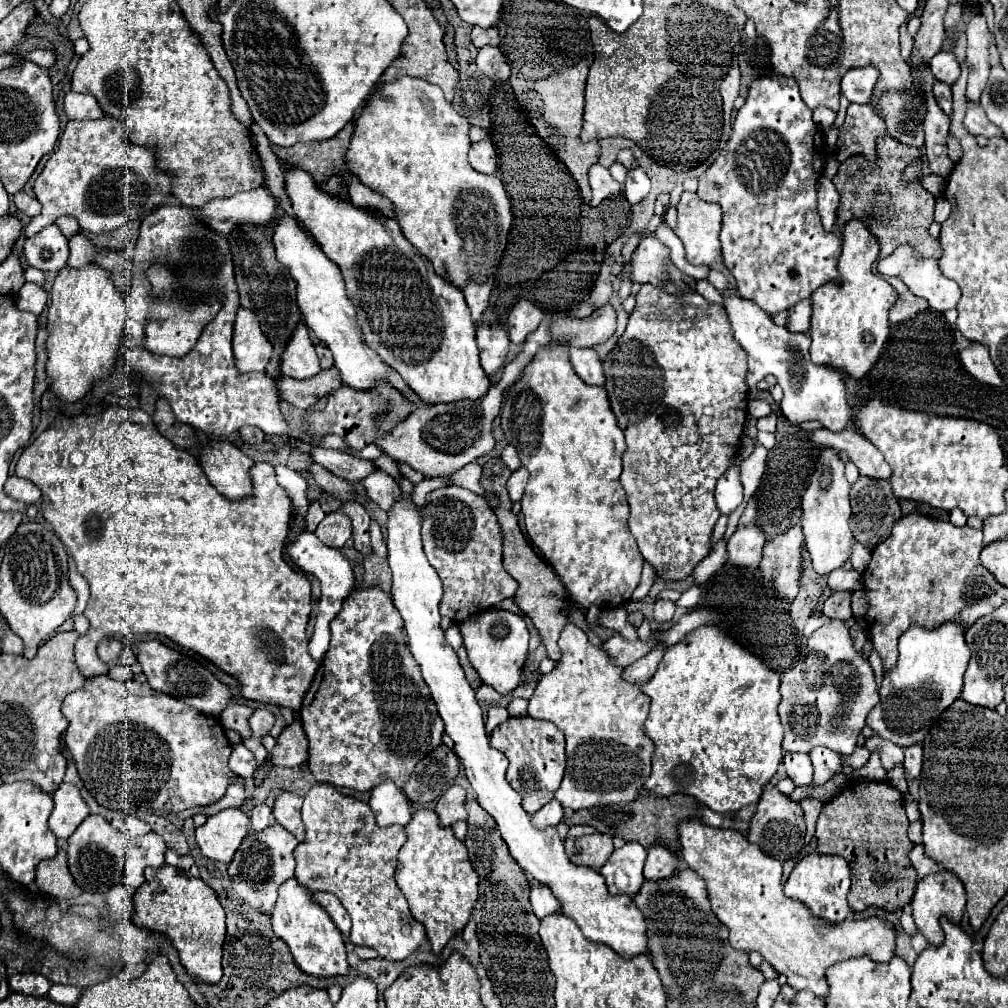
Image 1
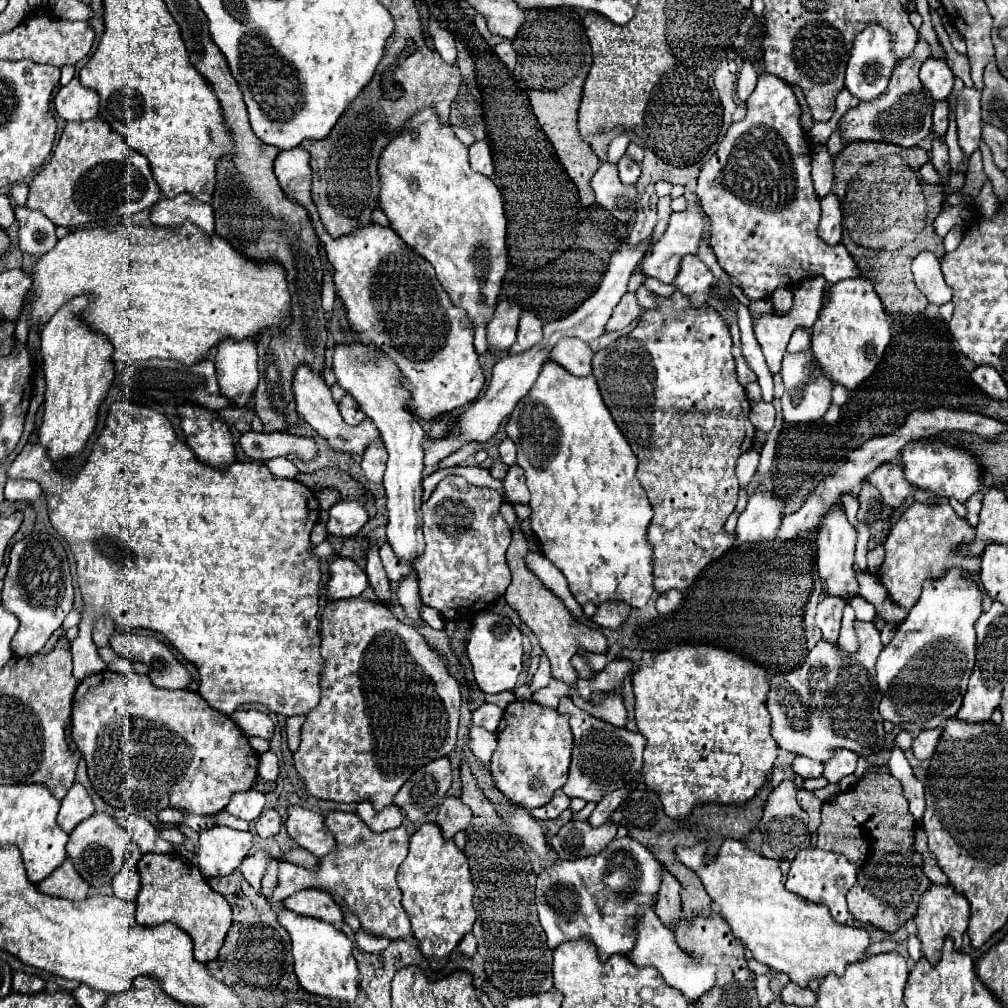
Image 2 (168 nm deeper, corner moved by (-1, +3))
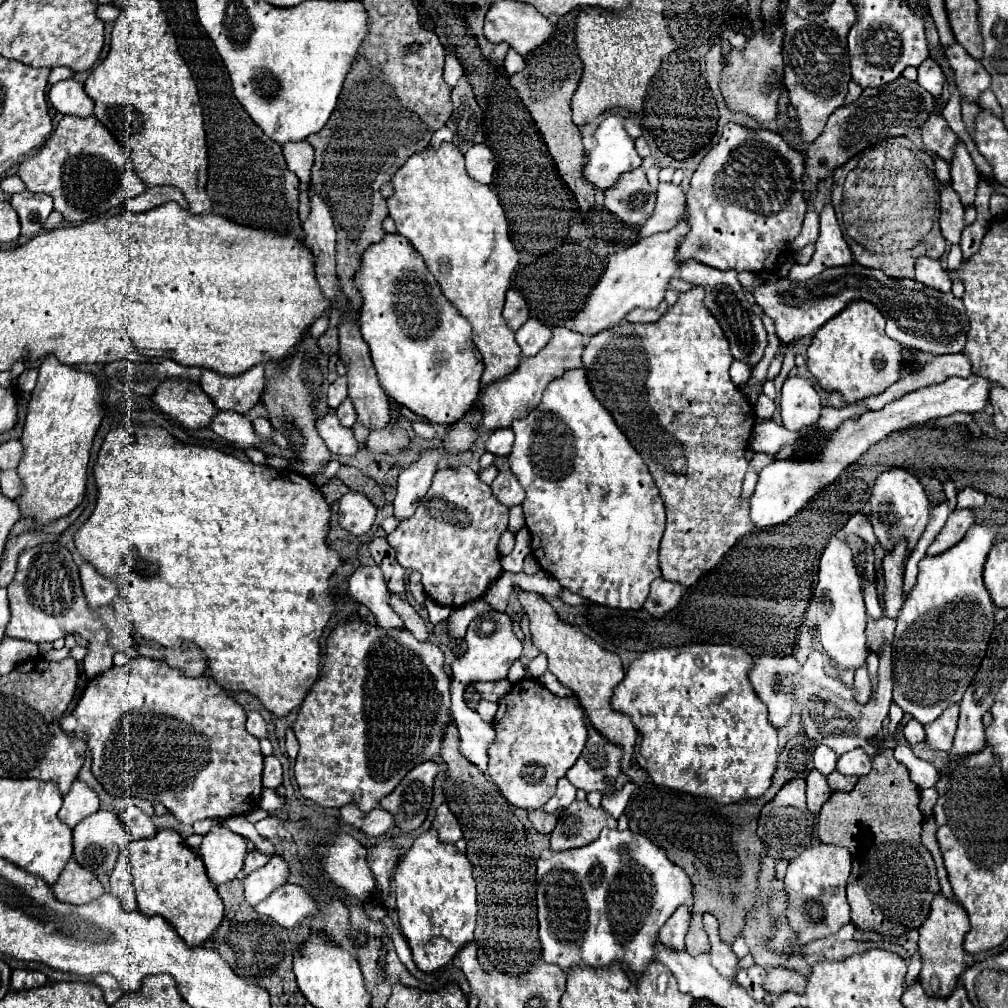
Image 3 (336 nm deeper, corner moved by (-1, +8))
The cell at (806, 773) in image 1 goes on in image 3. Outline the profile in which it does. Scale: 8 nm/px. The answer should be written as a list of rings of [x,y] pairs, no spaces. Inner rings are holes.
[[[818,746],[814,752],[814,768],[818,772],[822,772],[824,776],[828,776],[830,772],[836,770],[836,760],[838,760],[836,752],[828,746]]]

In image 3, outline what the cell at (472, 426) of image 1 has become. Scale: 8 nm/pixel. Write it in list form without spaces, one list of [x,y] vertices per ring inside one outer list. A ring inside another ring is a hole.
[[[328,412],[324,418],[320,418],[318,432],[324,444],[330,448],[330,452],[338,456],[353,456],[359,449],[353,431],[340,426],[340,420],[336,418],[334,412]]]

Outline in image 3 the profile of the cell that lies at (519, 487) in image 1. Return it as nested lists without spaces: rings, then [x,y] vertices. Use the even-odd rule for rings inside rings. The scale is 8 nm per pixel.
[[[510,470],[506,472],[498,472],[496,480],[492,482],[492,492],[496,496],[496,500],[500,504],[504,504],[506,508],[518,506],[524,500],[524,488],[520,486],[520,482],[516,480],[516,476],[512,476]]]

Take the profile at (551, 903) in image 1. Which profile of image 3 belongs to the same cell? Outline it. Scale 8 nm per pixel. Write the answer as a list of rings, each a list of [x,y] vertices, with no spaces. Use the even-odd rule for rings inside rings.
[[[604,828],[594,842],[582,848],[564,852],[544,850],[536,864],[536,882],[538,936],[542,946],[542,960],[560,966],[564,974],[576,966],[606,968],[618,962],[628,972],[628,978],[636,982],[648,970],[648,964],[656,960],[654,944],[660,928],[674,914],[676,908],[686,906],[688,910],[692,910],[694,904],[694,890],[690,878],[664,856],[662,848],[656,848],[648,838],[630,830],[620,832]]]

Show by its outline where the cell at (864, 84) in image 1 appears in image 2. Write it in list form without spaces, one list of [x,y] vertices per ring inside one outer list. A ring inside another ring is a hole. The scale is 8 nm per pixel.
[[[868,25],[862,33],[856,35],[852,55],[846,67],[846,89],[856,95],[860,101],[872,101],[878,95],[884,93],[888,85],[888,77],[892,75],[892,69],[898,65],[890,51],[890,35],[886,29],[878,25]]]

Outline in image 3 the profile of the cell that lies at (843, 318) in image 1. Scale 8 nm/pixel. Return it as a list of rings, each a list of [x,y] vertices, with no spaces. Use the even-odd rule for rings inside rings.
[[[856,302],[828,320],[814,334],[808,348],[808,368],[826,392],[840,392],[842,400],[856,404],[868,396],[882,394],[888,386],[900,380],[902,346],[884,332],[884,316],[872,304]]]

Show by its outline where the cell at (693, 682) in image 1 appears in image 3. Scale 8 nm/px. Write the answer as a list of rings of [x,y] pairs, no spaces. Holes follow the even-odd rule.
[[[686,644],[686,646],[672,646],[672,648],[654,648],[654,650],[644,652],[638,660],[634,660],[630,664],[624,680],[614,688],[610,704],[616,712],[628,714],[632,724],[638,728],[638,732],[642,736],[642,744],[640,744],[636,762],[640,764],[640,768],[644,768],[650,774],[654,784],[666,786],[666,788],[672,788],[678,792],[694,794],[694,796],[706,796],[720,804],[730,804],[730,802],[744,800],[744,798],[758,798],[768,790],[772,774],[776,772],[776,764],[778,764],[778,740],[776,740],[776,728],[768,720],[768,708],[756,696],[756,692],[748,680],[750,666],[752,666],[752,656],[746,654],[742,648],[736,648],[730,644]]]

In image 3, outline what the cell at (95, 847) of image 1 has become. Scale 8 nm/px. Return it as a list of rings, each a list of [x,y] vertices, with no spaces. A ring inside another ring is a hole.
[[[98,810],[88,820],[82,820],[74,828],[74,858],[82,868],[88,868],[94,874],[106,874],[112,872],[118,860],[118,854],[128,846],[130,838],[122,824],[122,820],[114,812]]]

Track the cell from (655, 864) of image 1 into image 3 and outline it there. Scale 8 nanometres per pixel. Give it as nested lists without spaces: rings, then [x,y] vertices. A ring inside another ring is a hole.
[[[678,908],[670,916],[668,924],[664,924],[664,928],[660,930],[660,942],[666,948],[670,948],[670,950],[682,952],[688,926],[690,926],[690,912],[688,912],[688,908]]]

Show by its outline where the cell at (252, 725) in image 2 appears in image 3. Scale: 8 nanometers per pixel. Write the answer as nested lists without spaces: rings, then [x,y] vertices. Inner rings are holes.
[[[248,712],[246,730],[256,738],[266,738],[266,722],[258,712]]]

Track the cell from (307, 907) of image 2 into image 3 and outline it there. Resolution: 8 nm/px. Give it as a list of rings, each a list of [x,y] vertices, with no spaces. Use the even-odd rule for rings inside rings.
[[[284,884],[282,888],[274,890],[268,898],[264,898],[260,904],[256,904],[254,910],[282,928],[294,928],[306,916],[316,914],[316,904],[304,888]]]

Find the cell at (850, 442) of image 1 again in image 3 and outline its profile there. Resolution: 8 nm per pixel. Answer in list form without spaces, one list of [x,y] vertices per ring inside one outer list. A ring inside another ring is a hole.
[[[890,468],[888,472],[882,472],[870,494],[870,522],[884,552],[890,552],[904,538],[908,542],[908,554],[910,554],[926,528],[928,510],[930,502],[924,494],[924,488],[908,470]]]

